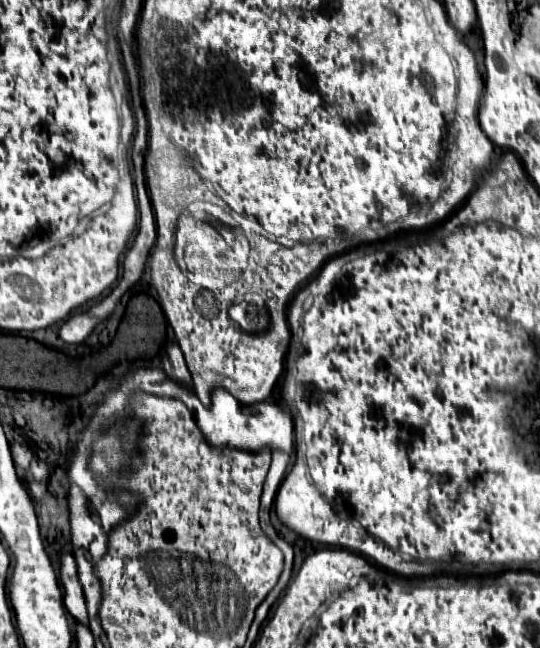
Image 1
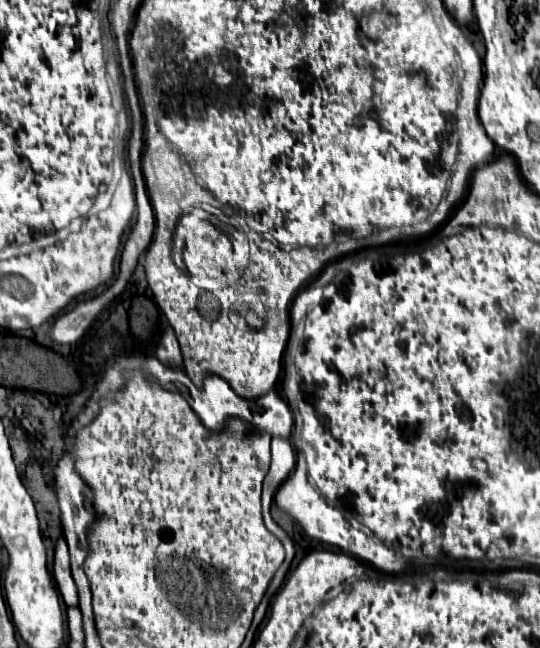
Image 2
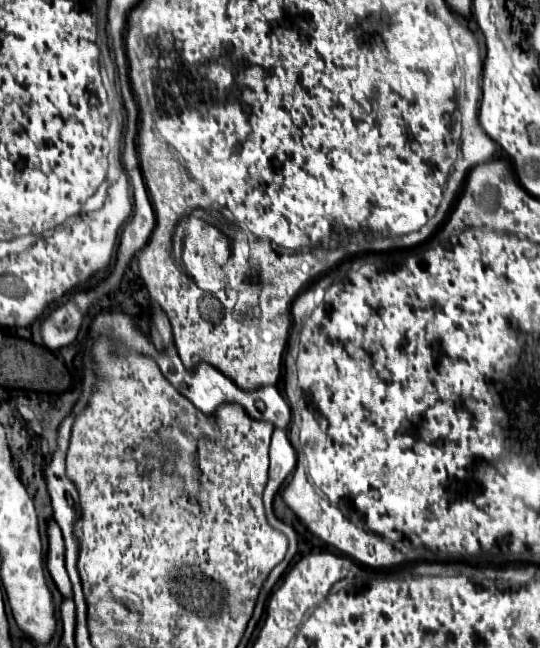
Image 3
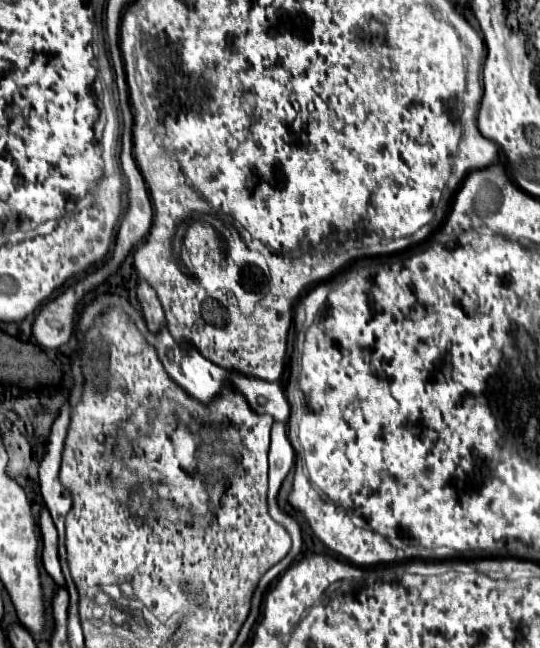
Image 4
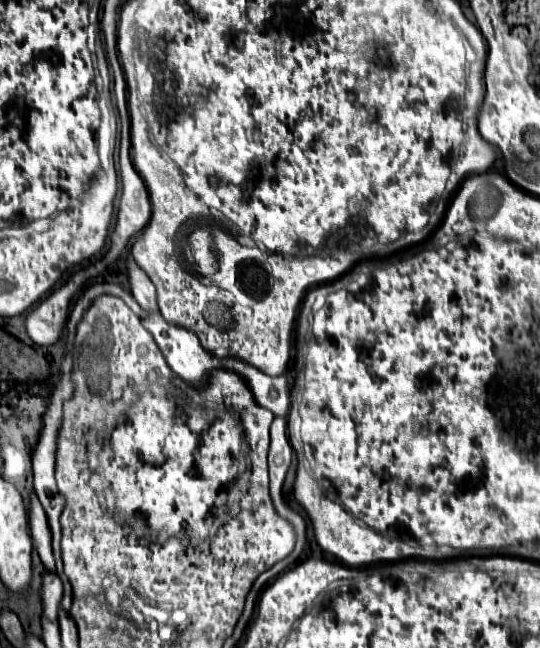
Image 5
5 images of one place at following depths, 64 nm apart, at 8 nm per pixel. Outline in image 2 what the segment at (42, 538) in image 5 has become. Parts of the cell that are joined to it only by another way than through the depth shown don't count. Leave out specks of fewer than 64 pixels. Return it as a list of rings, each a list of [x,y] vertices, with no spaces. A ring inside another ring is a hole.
[[[62,536],[56,540],[54,548],[54,580],[58,584],[58,590],[66,602],[66,606],[78,606],[78,590],[70,574],[70,560],[68,560],[68,548]]]

